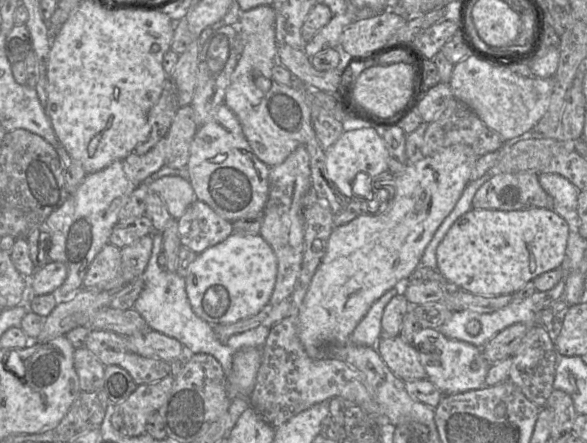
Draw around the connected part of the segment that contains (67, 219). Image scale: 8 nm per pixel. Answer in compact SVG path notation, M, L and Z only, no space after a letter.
M122 161L87 174L77 190L45 220L51 236L50 262L61 262L67 267L64 283L52 294L60 300L69 300L83 289L83 279L99 251L109 243L113 227L119 221L119 213L136 186L126 177Z

